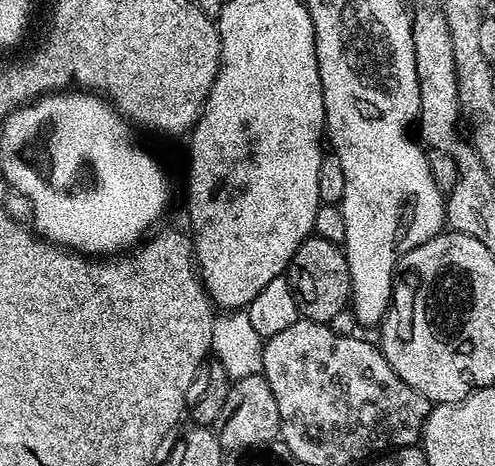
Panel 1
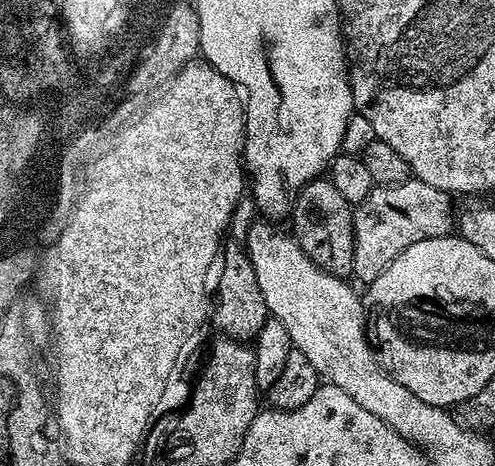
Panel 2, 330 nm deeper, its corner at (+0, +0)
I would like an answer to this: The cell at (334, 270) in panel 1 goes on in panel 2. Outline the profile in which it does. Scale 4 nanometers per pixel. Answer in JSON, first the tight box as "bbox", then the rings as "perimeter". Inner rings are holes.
{"bbox":[290,178,354,278],"perimeter":[[[327,178],[311,180],[311,182],[300,191],[296,199],[296,204],[292,208],[290,223],[292,223],[293,229],[291,228],[291,231],[294,233],[296,241],[318,267],[322,270],[326,270],[332,276],[344,278],[352,271],[352,263],[354,262],[353,211],[353,205],[348,204],[346,198],[342,198],[342,194],[338,194],[338,190],[334,190],[332,181]]]}

